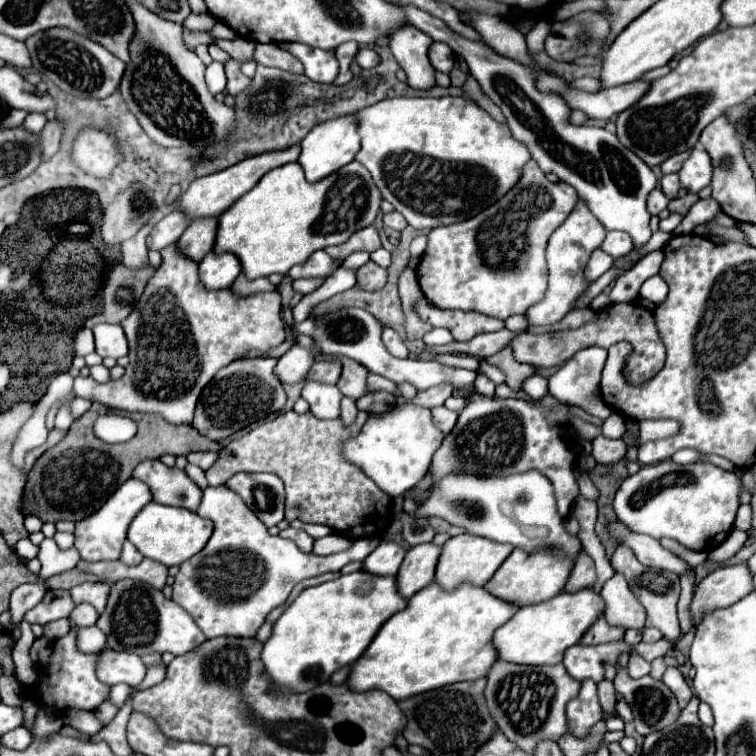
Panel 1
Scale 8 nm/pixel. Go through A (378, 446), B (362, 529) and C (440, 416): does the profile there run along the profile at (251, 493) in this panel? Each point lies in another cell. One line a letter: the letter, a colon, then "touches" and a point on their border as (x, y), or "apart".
A: apart
B: touches (270, 473)
C: apart

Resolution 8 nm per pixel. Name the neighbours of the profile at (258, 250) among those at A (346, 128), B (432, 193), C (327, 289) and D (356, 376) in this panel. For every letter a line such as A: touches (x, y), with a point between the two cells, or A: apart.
A: touches (325, 177)
B: touches (371, 177)
C: apart
D: apart

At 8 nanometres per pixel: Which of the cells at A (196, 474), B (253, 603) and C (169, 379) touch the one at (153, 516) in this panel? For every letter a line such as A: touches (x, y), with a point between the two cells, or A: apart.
A: apart
B: touches (207, 541)
C: apart

